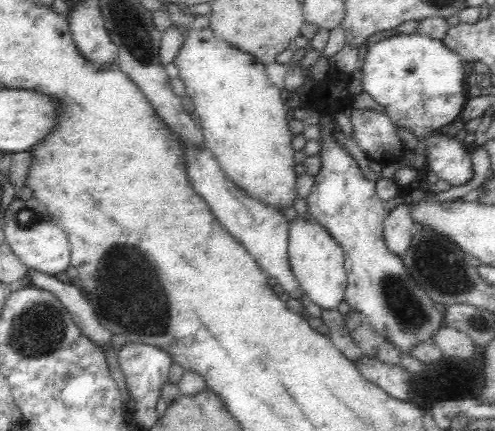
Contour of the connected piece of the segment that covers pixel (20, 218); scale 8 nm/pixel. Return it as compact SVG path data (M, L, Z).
M34 197L27 200L14 198L6 208L4 223L6 241L10 249L27 266L49 275L64 272L70 266L70 241L65 230L62 230L48 214L46 206Z

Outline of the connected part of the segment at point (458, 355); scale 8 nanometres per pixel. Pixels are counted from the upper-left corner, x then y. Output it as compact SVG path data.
M445 325L435 332L431 342L443 352L444 357L458 360L472 358L477 347L469 336Z

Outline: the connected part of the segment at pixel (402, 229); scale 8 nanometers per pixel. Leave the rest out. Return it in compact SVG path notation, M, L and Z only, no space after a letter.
M407 201L388 212L383 221L383 237L388 250L402 256L410 248L415 229Z

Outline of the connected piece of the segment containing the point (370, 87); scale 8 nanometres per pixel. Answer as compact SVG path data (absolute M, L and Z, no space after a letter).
M400 34L370 45L363 65L364 91L384 107L390 121L398 128L406 127L422 140L440 127L460 119L466 105L465 61L447 48L441 40L422 34Z

